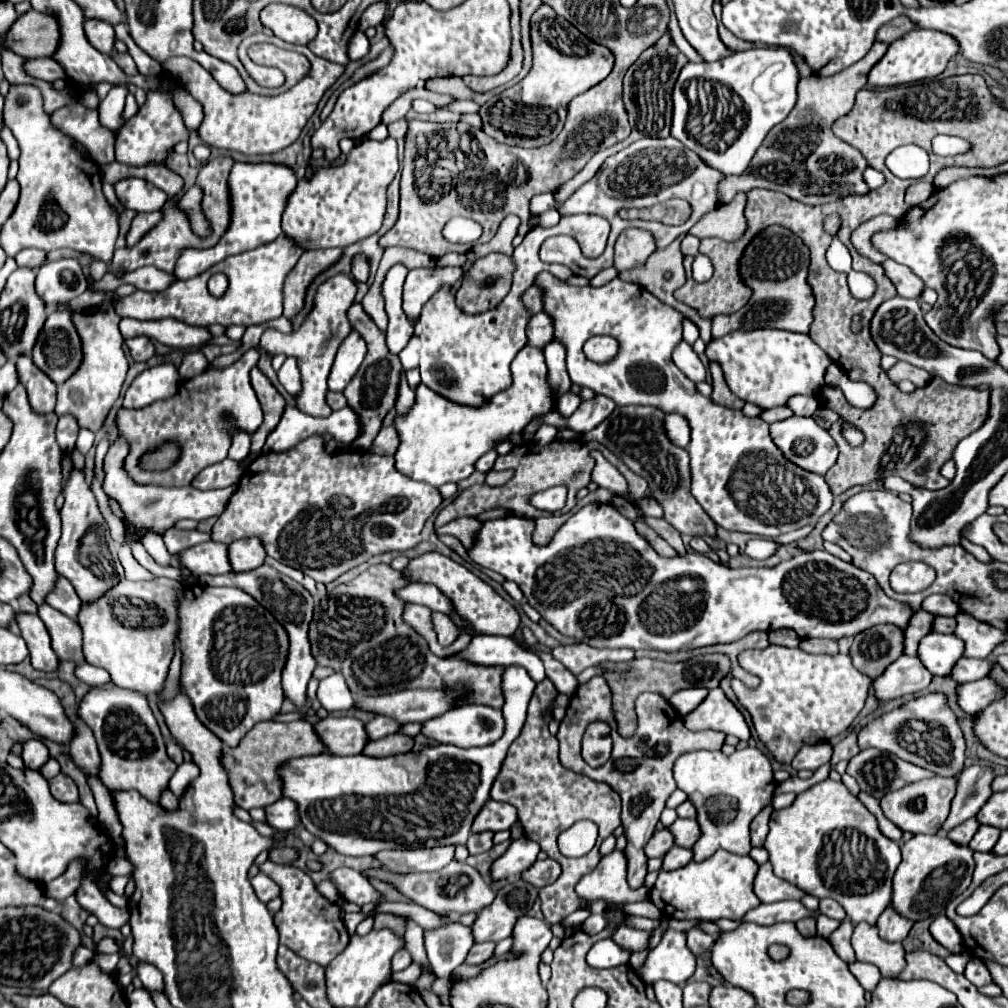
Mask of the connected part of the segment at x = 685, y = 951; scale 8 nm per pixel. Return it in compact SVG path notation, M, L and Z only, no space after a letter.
M668 928L664 930L660 944L650 950L638 972L648 984L668 980L682 985L693 975L695 968L696 956L687 946L686 932Z

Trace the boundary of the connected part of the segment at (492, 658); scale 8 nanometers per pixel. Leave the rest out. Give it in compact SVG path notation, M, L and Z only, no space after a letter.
M474 636L470 644L456 656L478 666L520 664L536 683L546 676L542 660L536 654L526 652L516 642L512 642L512 638L506 636Z

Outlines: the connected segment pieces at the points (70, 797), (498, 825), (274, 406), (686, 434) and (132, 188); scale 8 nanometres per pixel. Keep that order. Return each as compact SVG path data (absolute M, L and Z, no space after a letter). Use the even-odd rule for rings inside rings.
M60 772L58 776L50 778L48 784L50 784L50 792L54 794L56 800L60 800L60 802L78 802L80 800L76 782L70 776L66 776L66 774Z
M488 800L482 806L482 812L478 812L478 816L474 818L472 824L472 832L474 834L482 834L482 832L498 832L498 830L508 830L514 820L518 820L518 814L514 812L514 806L510 804L502 804L496 800Z
M258 366L252 368L250 380L252 380L252 388L254 388L254 392L262 404L262 410L264 410L264 422L252 434L252 452L260 452L264 442L266 442L266 436L278 426L278 420L282 418L286 402L280 396L280 392L272 386L272 382L262 374L262 370Z
M666 414L664 416L664 428L672 444L678 444L680 448L686 448L690 442L690 426L688 420L680 414Z
M126 178L114 186L118 202L134 212L154 212L168 200L166 192L142 178Z

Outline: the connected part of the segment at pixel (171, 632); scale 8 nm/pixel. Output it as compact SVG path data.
M168 578L150 582L122 580L98 602L82 606L78 622L84 632L86 662L104 668L120 688L146 696L158 694L164 688L168 666L174 658L174 640L180 632L178 604L182 590L182 584Z

